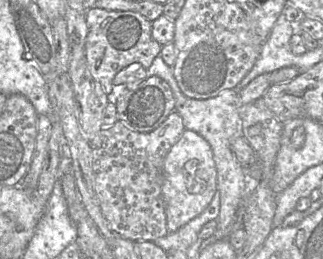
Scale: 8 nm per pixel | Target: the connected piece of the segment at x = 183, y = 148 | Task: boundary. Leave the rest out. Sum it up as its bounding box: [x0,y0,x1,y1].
[162,129,217,232]

